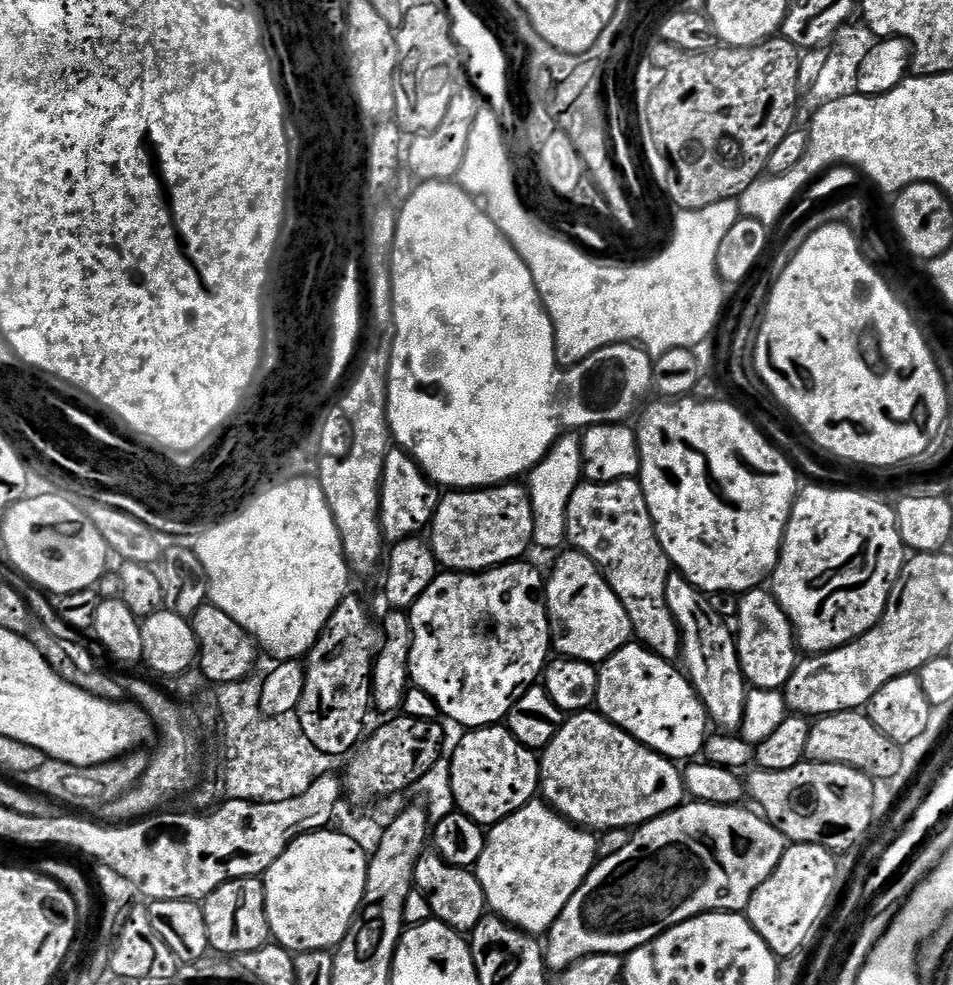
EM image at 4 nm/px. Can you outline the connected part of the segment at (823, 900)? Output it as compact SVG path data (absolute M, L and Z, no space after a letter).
M789 843L774 874L754 890L746 909L748 921L762 934L766 946L770 946L777 958L794 955L811 938L820 919L829 915L832 895L836 892L836 860L829 848Z

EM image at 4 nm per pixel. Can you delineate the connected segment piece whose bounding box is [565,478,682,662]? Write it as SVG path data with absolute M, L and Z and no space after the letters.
M633 478L630 480L615 480L614 482L606 482L605 484L593 484L591 482L581 483L580 486L574 490L573 496L569 500L565 518L567 543L571 545L575 551L586 554L586 558L590 558L598 567L600 567L600 573L606 578L606 582L610 587L612 587L614 594L618 594L618 598L622 602L622 606L626 606L626 614L632 623L632 630L635 639L639 643L643 644L644 647L649 648L649 650L655 653L656 656L660 656L662 659L669 662L675 661L679 657L682 649L680 647L680 627L674 618L674 614L670 610L670 606L666 602L666 582L668 581L668 577L670 575L670 561L668 556L664 553L662 538L657 534L656 527L652 521L652 515L646 506L646 498L644 497L644 491L640 489L639 479Z

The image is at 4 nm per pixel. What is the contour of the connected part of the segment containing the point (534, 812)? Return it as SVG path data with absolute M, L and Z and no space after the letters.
M537 798L487 829L484 849L474 871L484 891L487 907L495 915L524 932L548 934L551 933L562 910L566 910L566 902L570 902L570 898L576 893L578 886L582 886L582 882L596 863L598 863L597 837L591 831L564 819L559 812L548 807L543 799Z

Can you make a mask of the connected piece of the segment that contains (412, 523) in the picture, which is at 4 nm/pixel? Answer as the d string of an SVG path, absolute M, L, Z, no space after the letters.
M399 446L388 449L384 463L384 480L380 484L380 525L385 541L395 542L411 536L420 536L431 525L436 508L440 504L441 493L437 485L420 469L420 463L412 453Z

